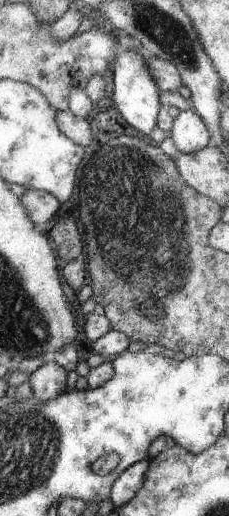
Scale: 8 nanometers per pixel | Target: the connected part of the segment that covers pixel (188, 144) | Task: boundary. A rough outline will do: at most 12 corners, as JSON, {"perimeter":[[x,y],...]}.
{"perimeter":[[181,111],[171,138],[176,150],[192,154],[213,145],[196,111]]}

